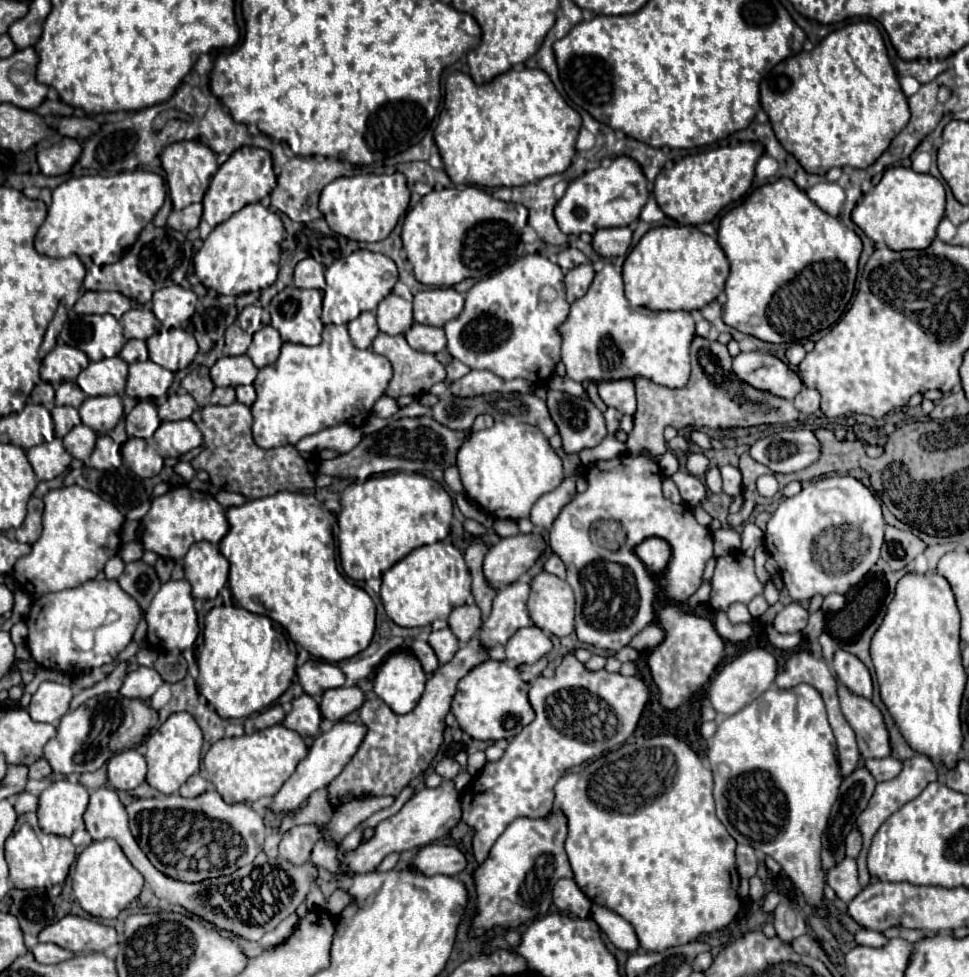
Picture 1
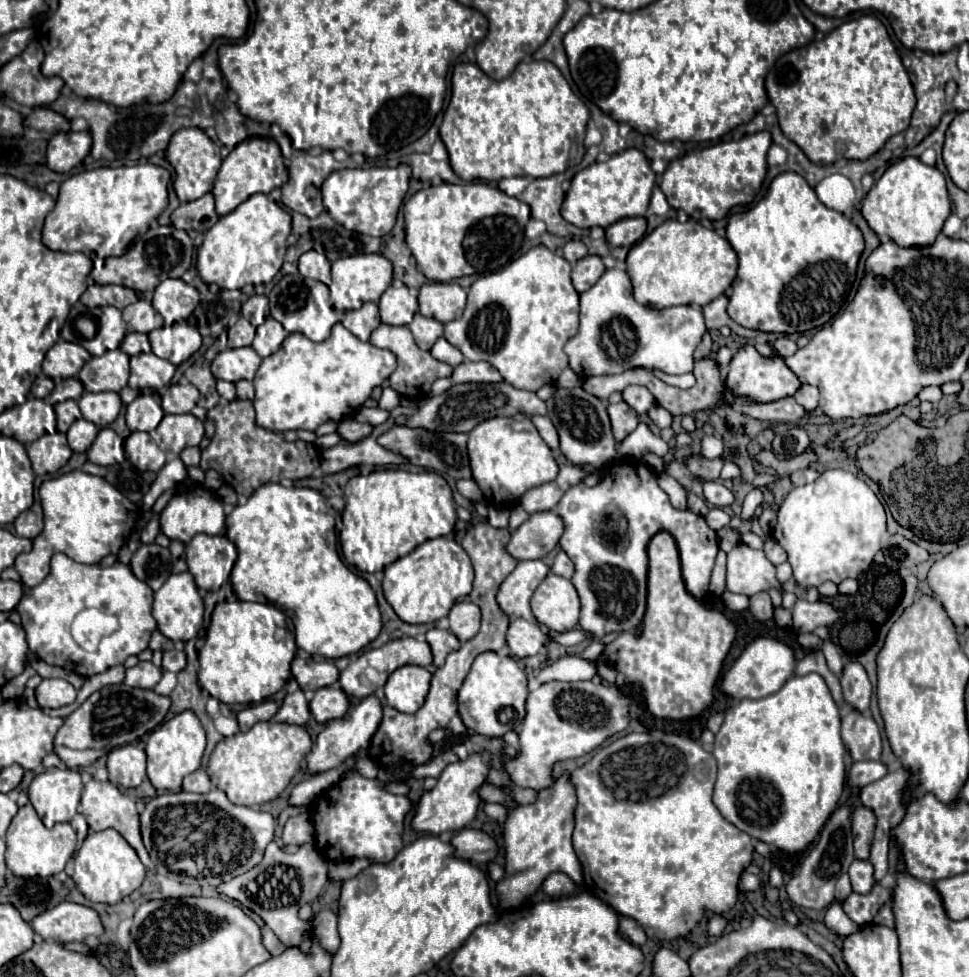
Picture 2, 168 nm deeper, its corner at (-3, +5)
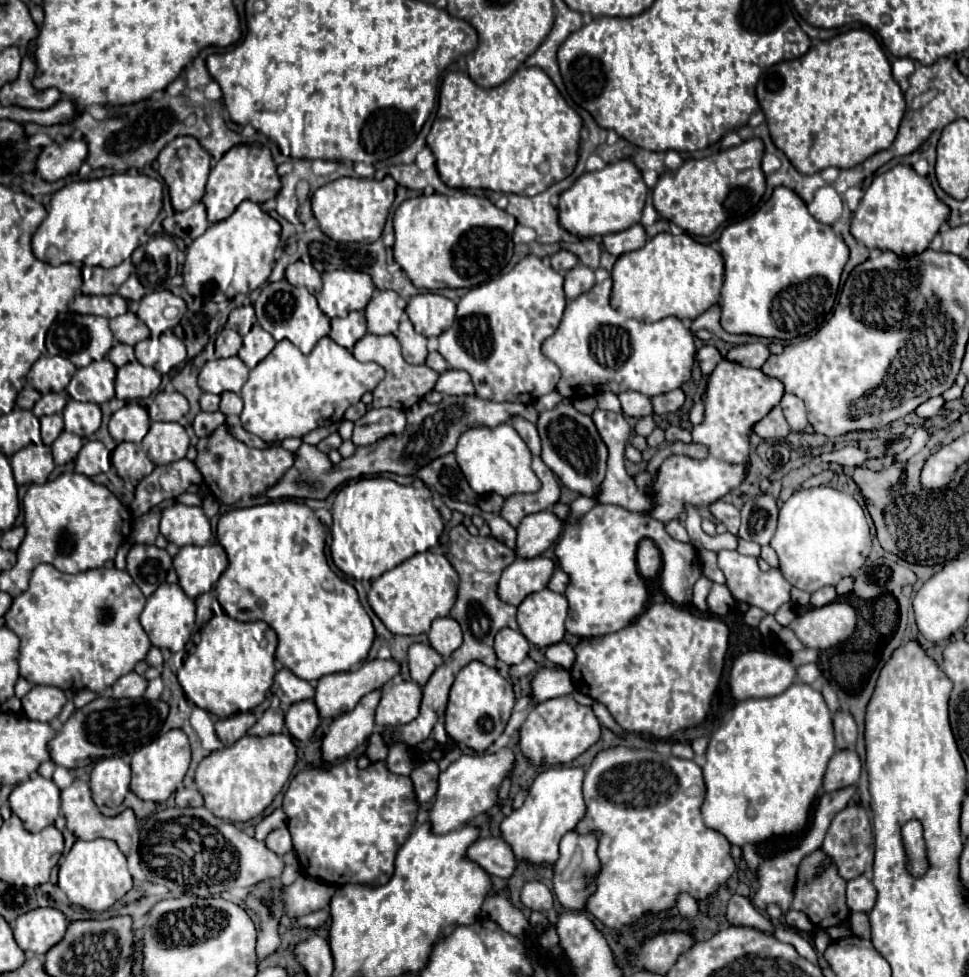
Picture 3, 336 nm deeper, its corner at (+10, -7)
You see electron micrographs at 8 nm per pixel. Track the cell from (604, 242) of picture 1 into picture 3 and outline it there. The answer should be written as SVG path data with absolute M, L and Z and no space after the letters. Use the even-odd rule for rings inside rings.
M632 225L630 229L624 229L618 233L608 233L604 235L604 241L602 241L604 249L616 257L628 251L636 251L644 243L646 243L646 233L642 225Z

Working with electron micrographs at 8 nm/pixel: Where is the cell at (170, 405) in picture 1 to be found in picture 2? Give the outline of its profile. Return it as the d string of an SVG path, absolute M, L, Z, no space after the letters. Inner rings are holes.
M191 383L169 385L161 397L161 407L165 413L189 413L199 401L199 389Z

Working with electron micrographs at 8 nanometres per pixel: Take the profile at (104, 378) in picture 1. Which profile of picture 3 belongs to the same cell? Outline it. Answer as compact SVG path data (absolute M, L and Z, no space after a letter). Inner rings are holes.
M108 359L92 361L88 367L82 367L74 373L66 391L76 401L90 401L100 405L114 397L114 377L116 367L110 365Z

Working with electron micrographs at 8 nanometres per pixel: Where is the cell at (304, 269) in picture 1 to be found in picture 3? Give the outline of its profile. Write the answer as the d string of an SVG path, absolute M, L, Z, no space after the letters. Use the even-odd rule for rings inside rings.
M296 261L286 267L286 281L294 287L306 287L312 295L318 295L322 289L322 279L320 273L302 261Z

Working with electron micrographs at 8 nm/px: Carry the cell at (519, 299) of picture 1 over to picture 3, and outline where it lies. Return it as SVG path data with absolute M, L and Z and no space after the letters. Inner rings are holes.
M526 255L516 267L480 287L470 289L458 303L458 313L448 331L438 337L438 353L448 361L450 369L468 371L478 397L486 397L490 401L522 401L534 403L538 397L556 389L560 379L560 369L542 353L542 343L558 329L564 313L564 277L552 267L544 265L540 257Z

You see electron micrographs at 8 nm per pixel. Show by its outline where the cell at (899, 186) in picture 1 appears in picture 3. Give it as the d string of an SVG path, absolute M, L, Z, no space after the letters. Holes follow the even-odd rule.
M896 165L880 173L866 189L852 215L850 233L868 249L888 249L900 257L910 257L928 249L948 213L950 209L936 197L926 177L920 177L910 165Z

